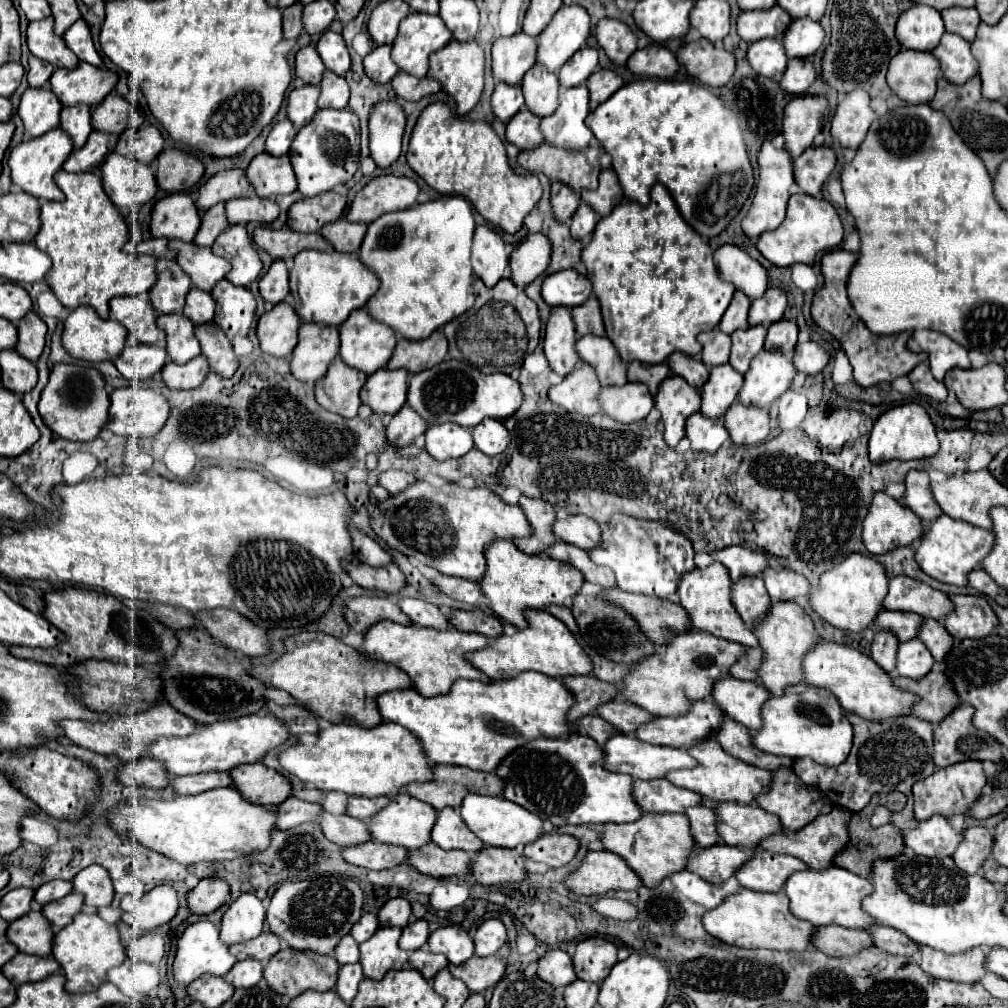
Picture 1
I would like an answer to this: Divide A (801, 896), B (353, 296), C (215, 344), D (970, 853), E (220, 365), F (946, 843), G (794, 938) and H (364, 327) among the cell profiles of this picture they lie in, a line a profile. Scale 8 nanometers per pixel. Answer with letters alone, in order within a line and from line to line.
A
B
C E
D
F
G
H

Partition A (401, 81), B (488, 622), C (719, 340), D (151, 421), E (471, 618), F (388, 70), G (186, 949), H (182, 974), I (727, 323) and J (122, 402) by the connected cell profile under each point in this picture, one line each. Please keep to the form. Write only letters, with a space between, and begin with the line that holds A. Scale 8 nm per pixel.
A
B E
C
D J
F
G H
I

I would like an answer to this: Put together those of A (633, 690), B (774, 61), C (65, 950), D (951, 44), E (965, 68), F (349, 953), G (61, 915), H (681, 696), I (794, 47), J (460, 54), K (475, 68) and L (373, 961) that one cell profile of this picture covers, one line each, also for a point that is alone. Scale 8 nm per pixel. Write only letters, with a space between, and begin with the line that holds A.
A H
B
C
D E
F
G
I
J K
L

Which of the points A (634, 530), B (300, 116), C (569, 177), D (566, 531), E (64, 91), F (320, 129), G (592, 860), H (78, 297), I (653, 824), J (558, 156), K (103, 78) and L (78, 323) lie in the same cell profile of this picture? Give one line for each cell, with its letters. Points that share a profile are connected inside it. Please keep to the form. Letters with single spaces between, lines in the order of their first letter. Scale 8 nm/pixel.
A
B
C J
D
E K
F
G
H
I
L

